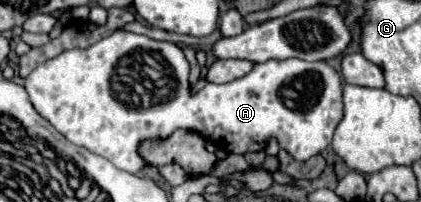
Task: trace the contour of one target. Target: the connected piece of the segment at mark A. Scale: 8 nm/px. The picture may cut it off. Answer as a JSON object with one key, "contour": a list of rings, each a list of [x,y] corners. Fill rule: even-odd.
{"contour":[[[114,31],[112,35],[104,37],[102,41],[94,43],[92,47],[86,47],[86,49],[70,49],[70,51],[64,51],[60,53],[58,57],[54,59],[48,59],[46,63],[38,65],[26,79],[24,79],[24,89],[28,91],[30,95],[30,101],[34,105],[34,109],[46,119],[52,123],[52,127],[64,135],[70,143],[78,145],[78,147],[84,147],[88,151],[92,151],[94,155],[100,155],[108,161],[112,161],[118,169],[124,169],[124,171],[130,171],[130,173],[140,173],[148,163],[140,157],[138,153],[138,145],[144,141],[144,139],[166,139],[170,137],[176,129],[188,129],[188,131],[196,131],[198,135],[202,135],[204,139],[212,141],[214,145],[222,147],[224,151],[228,153],[256,153],[256,151],[262,151],[266,147],[266,141],[268,139],[276,139],[278,145],[282,149],[288,151],[288,155],[292,155],[292,159],[296,161],[308,161],[310,157],[318,155],[320,151],[324,151],[330,141],[332,141],[332,135],[334,135],[334,129],[338,125],[338,121],[342,119],[342,79],[340,79],[340,73],[334,71],[326,61],[302,61],[302,59],[284,59],[284,61],[264,61],[264,63],[256,63],[254,69],[250,71],[250,75],[244,75],[242,79],[234,79],[230,83],[224,83],[224,85],[214,85],[214,83],[208,83],[204,89],[200,89],[198,93],[192,93],[190,89],[190,81],[188,81],[188,75],[190,75],[190,65],[184,57],[184,51],[180,45],[176,43],[170,43],[170,41],[156,41],[156,39],[150,39],[146,35],[138,35],[138,33],[128,33],[128,31]]]}

